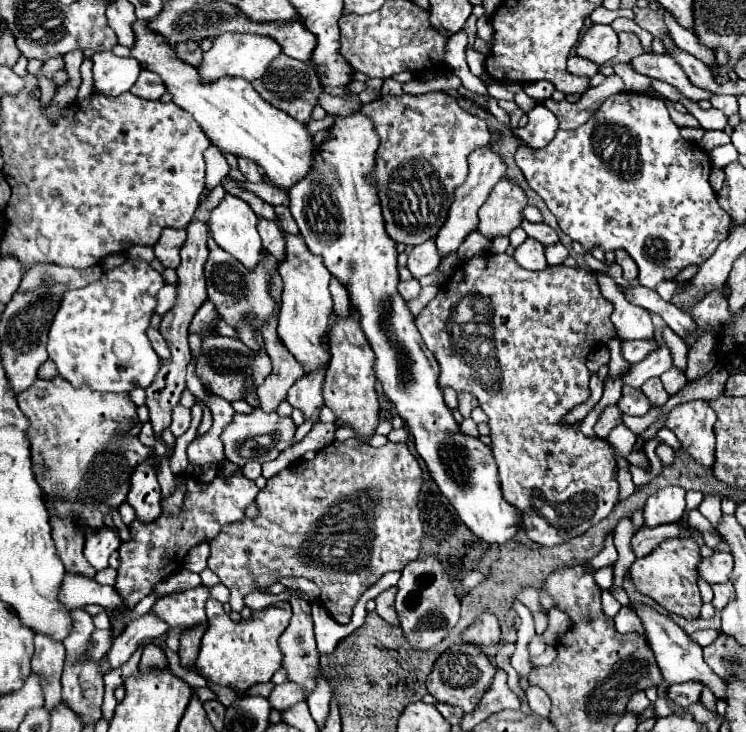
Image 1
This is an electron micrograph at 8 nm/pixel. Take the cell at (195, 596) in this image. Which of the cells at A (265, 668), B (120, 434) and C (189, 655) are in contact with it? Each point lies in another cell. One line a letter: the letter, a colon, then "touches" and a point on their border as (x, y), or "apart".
A: touches (205, 610)
B: apart
C: touches (194, 626)

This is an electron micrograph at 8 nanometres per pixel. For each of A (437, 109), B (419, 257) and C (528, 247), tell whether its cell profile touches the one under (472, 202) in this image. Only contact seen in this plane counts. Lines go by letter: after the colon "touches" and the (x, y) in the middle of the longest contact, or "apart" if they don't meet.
A: touches (459, 185)
B: touches (436, 248)
C: apart

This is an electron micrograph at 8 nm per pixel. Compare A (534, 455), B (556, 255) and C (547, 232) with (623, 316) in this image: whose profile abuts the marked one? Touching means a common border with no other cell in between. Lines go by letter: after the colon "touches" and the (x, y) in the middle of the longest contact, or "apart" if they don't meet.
A: touches (612, 305)
B: apart
C: apart

